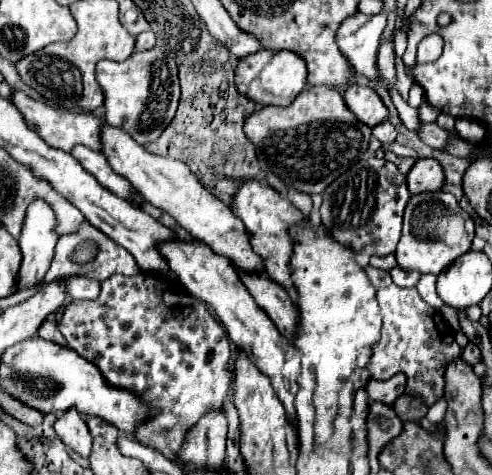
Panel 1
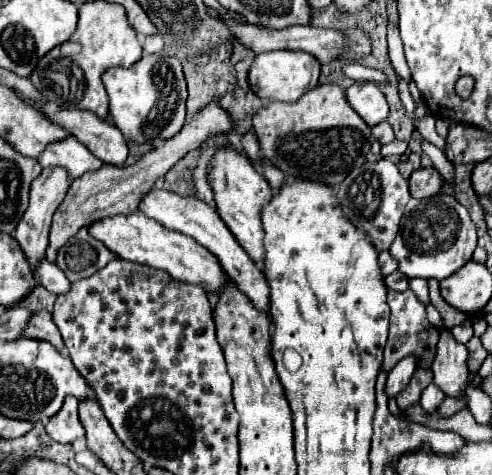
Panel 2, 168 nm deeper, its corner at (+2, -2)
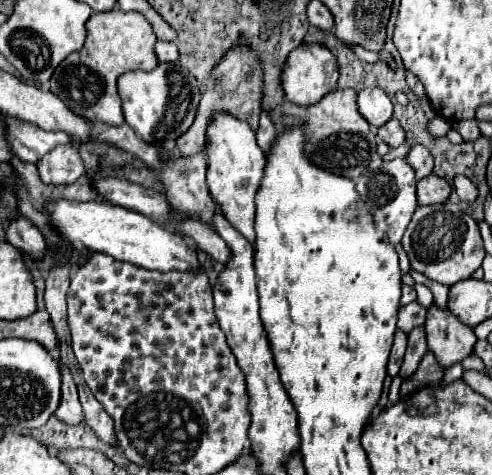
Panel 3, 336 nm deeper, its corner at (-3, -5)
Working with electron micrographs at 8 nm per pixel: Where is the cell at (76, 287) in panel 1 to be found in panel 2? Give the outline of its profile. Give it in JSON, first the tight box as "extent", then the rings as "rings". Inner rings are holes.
{"extent":[33,258,69,294],"rings":[[[45,258],[37,264],[37,268],[33,270],[37,282],[47,288],[49,292],[53,294],[63,294],[69,290],[69,280],[67,276],[57,268],[57,266],[51,266],[51,262],[47,262]]]}

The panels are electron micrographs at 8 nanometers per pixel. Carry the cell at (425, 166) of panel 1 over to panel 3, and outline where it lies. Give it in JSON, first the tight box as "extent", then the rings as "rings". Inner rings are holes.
{"extent":[418,175,452,205],"rings":[[[428,175],[418,181],[418,205],[446,203],[452,187],[438,175]]]}

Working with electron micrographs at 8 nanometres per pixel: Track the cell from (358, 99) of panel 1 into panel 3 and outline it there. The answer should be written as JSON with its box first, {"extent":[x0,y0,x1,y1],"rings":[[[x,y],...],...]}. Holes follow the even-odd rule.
{"extent":[358,87,392,127],"rings":[[[368,87],[358,93],[358,109],[372,127],[382,127],[392,117],[392,101],[380,87]]]}

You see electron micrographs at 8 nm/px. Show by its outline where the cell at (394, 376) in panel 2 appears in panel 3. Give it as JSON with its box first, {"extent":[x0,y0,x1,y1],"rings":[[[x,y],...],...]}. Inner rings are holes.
{"extent":[400,329,428,379],"rings":[[[412,329],[412,333],[408,335],[408,349],[406,349],[406,355],[404,355],[404,363],[400,367],[402,379],[408,379],[410,375],[414,375],[414,371],[418,369],[426,351],[428,351],[426,331],[424,329]]]}

